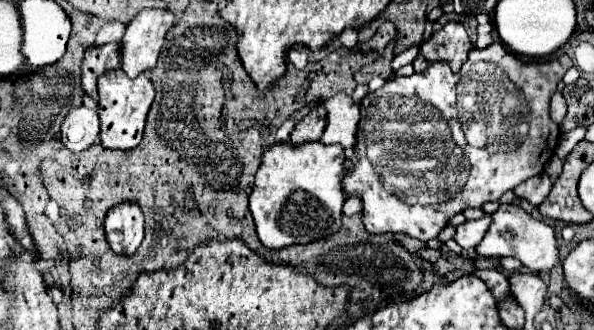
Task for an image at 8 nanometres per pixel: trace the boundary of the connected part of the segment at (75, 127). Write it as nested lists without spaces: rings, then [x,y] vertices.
[[[86,106],[70,110],[66,120],[62,122],[62,144],[72,152],[88,150],[92,144],[98,142],[98,134],[100,134],[98,112]]]

